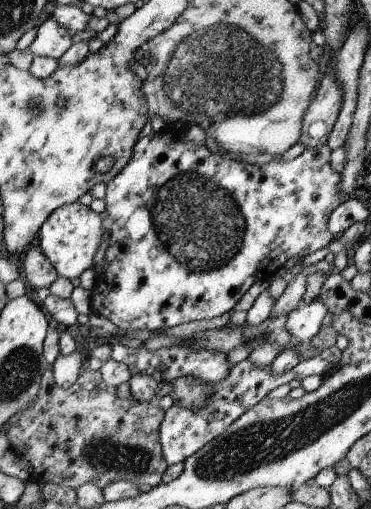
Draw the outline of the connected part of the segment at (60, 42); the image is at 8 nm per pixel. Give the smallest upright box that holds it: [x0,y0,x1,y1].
[27,17,71,61]

